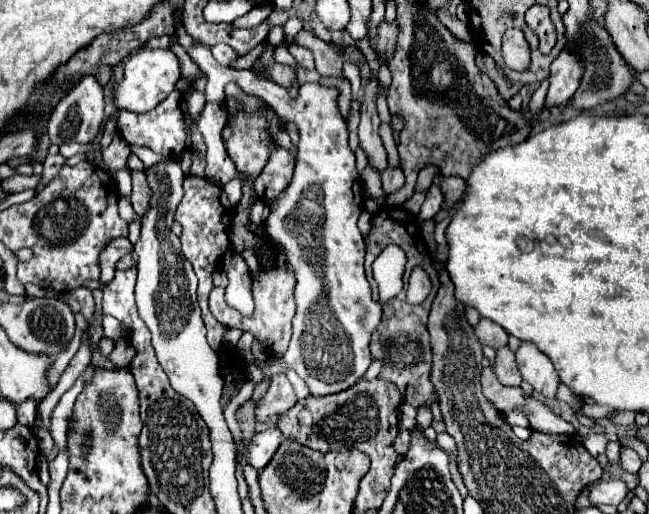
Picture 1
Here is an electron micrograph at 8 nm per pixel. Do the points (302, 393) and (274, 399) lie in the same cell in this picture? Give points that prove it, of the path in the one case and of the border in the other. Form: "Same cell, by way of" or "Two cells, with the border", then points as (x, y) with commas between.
Two cells, with the border (284, 375), (285, 377), (287, 377), (287, 379), (289, 379), (291, 385), (294, 388), (295, 395), (299, 400)

